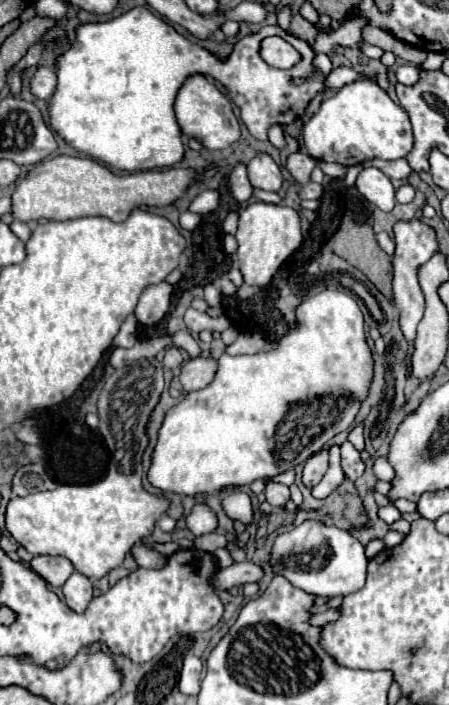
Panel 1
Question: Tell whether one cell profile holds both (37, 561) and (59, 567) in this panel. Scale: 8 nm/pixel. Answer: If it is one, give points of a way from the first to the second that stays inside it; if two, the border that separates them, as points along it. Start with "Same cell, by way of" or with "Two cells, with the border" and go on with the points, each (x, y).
Same cell, by way of (57, 568)

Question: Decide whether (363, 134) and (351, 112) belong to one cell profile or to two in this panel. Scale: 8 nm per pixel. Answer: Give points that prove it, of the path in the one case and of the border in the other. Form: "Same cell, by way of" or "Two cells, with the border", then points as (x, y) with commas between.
Same cell, by way of (367, 126)

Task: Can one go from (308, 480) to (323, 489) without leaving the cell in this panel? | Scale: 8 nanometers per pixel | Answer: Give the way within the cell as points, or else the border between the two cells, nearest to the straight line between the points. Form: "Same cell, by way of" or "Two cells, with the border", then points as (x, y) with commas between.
Two cells, with the border (311, 489), (320, 483), (320, 480), (324, 478), (326, 472), (328, 471), (328, 468), (330, 467), (329, 449)

